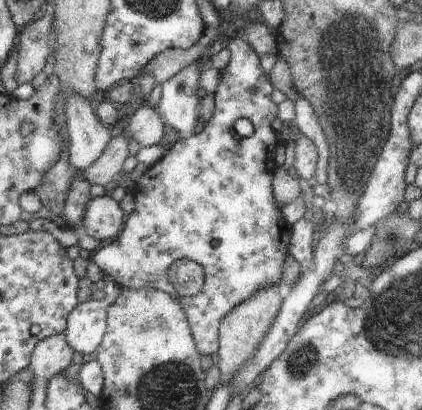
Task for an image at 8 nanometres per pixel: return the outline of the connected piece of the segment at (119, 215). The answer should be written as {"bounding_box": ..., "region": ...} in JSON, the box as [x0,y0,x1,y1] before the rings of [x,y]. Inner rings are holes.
{"bounding_box":[82,191,126,241],"region":[[[110,191],[103,196],[92,198],[87,203],[82,219],[83,230],[102,241],[114,240],[122,231],[126,215],[120,204],[110,196]]]}

